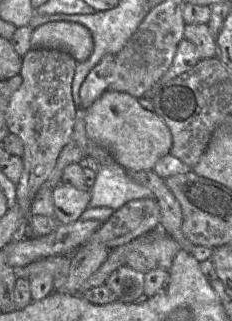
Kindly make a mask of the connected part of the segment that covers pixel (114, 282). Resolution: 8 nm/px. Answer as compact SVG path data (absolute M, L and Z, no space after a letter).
M123 265L114 270L105 286L116 296L116 302L133 303L144 294L144 273Z

